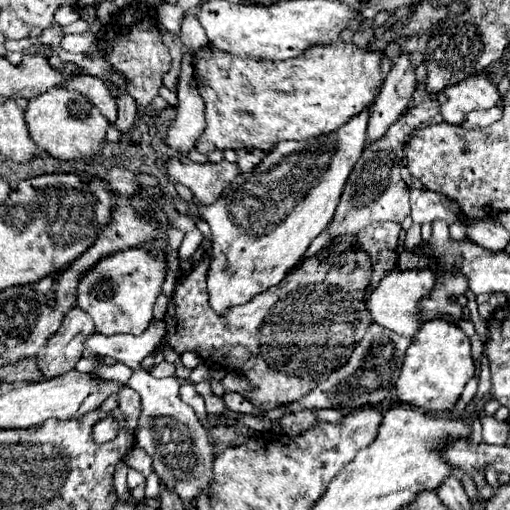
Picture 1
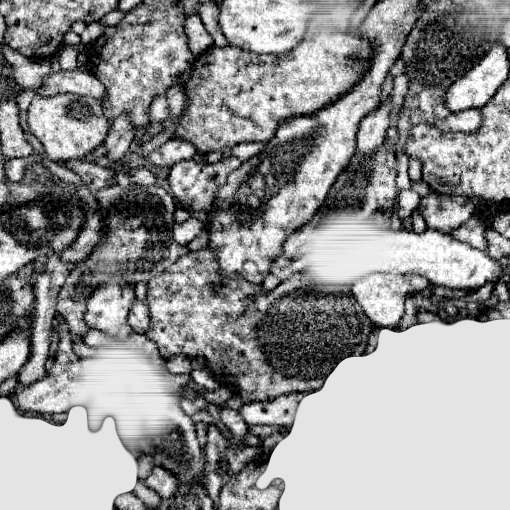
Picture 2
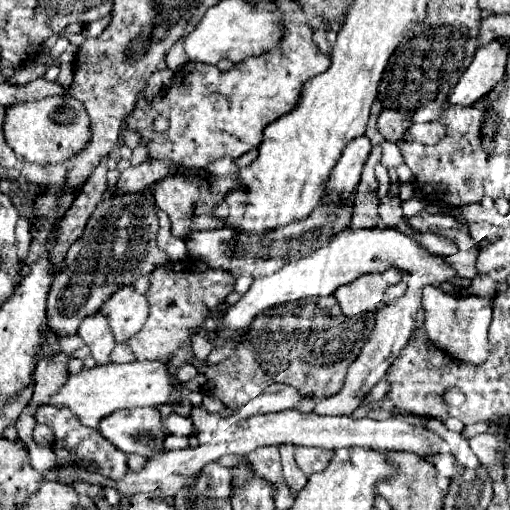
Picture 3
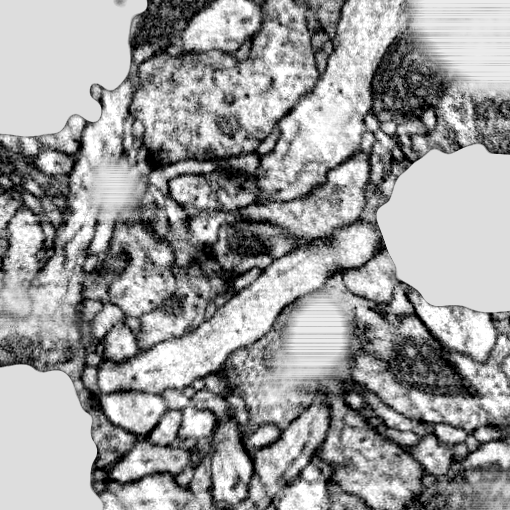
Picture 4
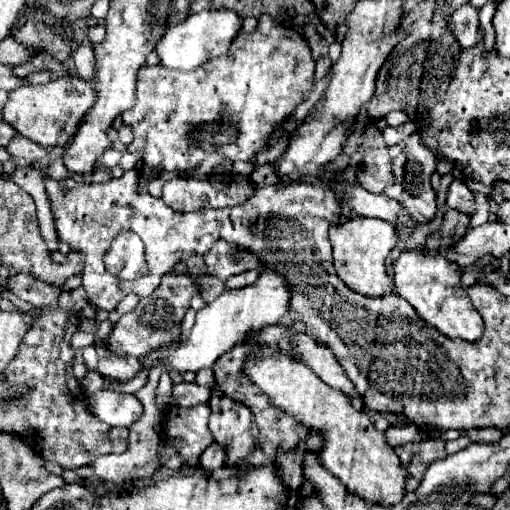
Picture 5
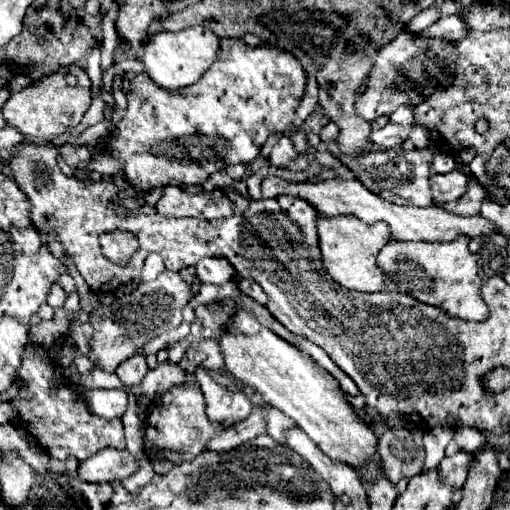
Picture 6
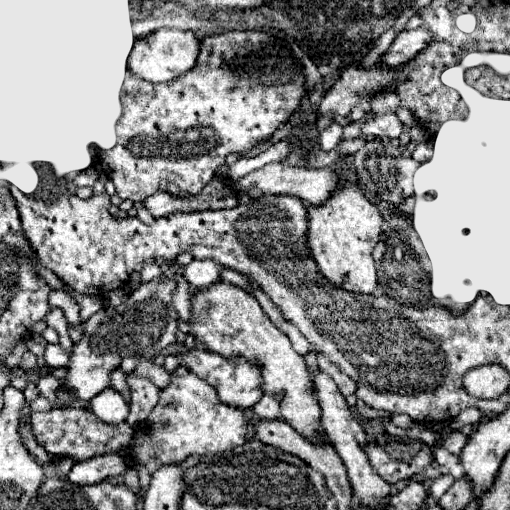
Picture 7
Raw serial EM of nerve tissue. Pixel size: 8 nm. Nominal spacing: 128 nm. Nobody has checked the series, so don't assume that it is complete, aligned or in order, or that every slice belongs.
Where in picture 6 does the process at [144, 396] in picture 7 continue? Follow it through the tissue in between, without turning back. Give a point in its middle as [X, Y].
[131, 372]

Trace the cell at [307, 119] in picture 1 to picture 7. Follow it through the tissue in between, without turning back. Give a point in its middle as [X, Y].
[246, 85]

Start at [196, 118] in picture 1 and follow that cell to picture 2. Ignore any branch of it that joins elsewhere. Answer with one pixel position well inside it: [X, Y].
[176, 150]

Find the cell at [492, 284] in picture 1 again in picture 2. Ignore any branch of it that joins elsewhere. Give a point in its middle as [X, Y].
[436, 255]

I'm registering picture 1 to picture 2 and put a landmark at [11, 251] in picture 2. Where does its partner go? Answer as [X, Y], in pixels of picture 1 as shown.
[17, 255]

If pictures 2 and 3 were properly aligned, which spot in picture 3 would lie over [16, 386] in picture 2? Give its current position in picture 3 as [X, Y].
[4, 396]

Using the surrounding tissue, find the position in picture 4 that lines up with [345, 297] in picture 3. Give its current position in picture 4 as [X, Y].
[358, 285]

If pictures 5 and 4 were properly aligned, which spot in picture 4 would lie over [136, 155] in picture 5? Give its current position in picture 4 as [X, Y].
[141, 153]

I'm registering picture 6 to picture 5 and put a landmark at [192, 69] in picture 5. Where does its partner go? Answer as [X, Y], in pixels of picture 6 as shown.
[188, 77]

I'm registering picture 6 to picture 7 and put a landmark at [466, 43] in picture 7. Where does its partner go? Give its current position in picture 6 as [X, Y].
[476, 38]

